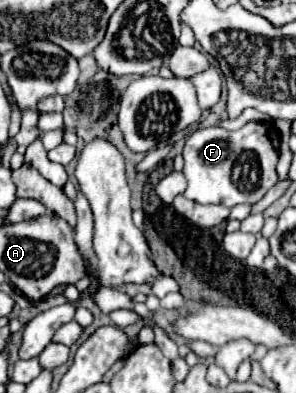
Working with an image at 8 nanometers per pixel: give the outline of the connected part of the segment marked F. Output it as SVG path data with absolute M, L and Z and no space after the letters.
M249 121L237 131L227 131L223 127L209 127L209 129L197 129L189 135L185 147L183 147L183 175L187 177L187 189L185 197L195 203L221 203L227 207L233 207L237 203L257 203L263 199L263 195L277 183L277 157L279 157L279 133L271 123L261 121Z

